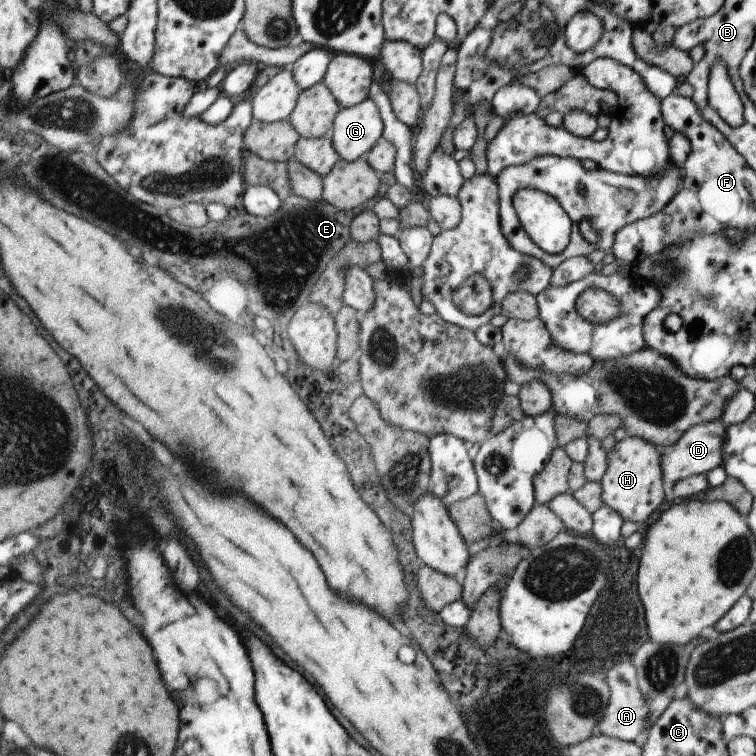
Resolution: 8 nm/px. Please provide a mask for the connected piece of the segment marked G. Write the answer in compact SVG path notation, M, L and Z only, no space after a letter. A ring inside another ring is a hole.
M371 99L341 109L333 122L330 140L340 158L348 163L370 152L382 136L383 120Z

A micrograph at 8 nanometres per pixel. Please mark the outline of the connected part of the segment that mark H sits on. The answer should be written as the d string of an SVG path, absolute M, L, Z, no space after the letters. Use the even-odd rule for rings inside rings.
M626 435L616 442L609 450L607 468L600 480L603 505L617 512L623 522L635 522L641 528L641 523L649 518L665 496L661 484L662 462L663 454L659 454L655 444L643 440L643 437Z

